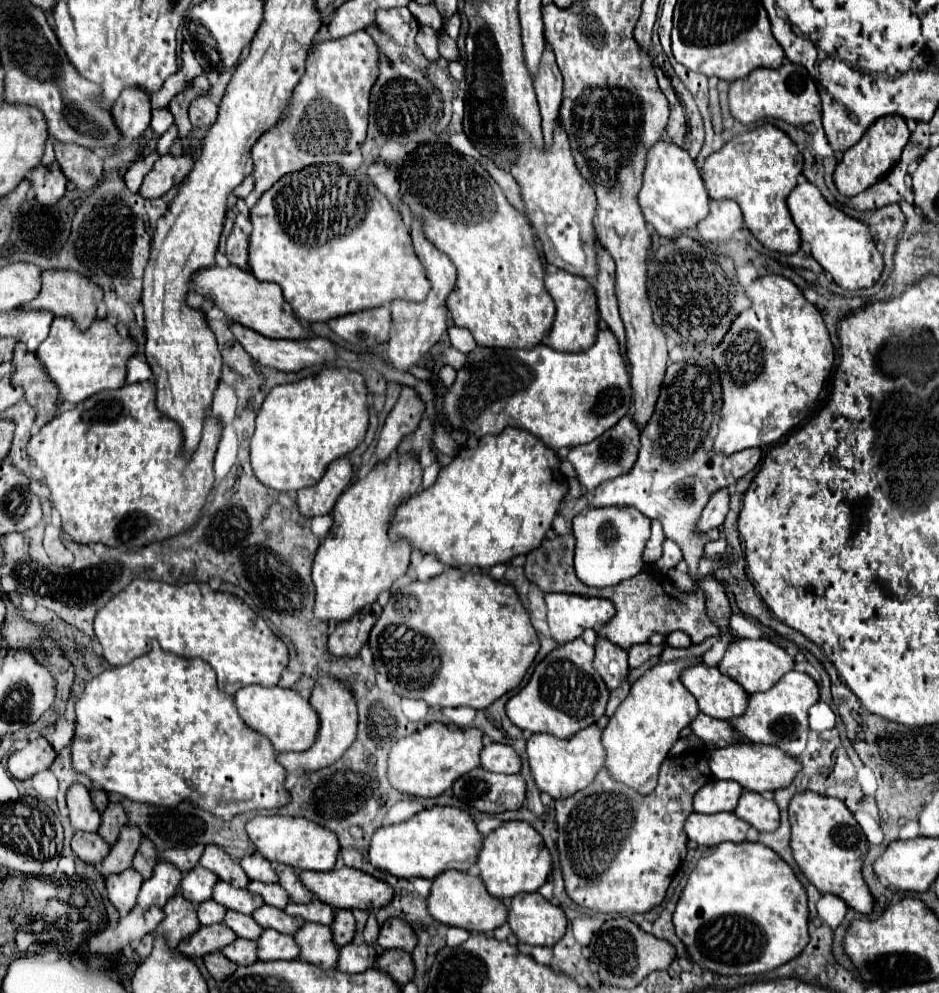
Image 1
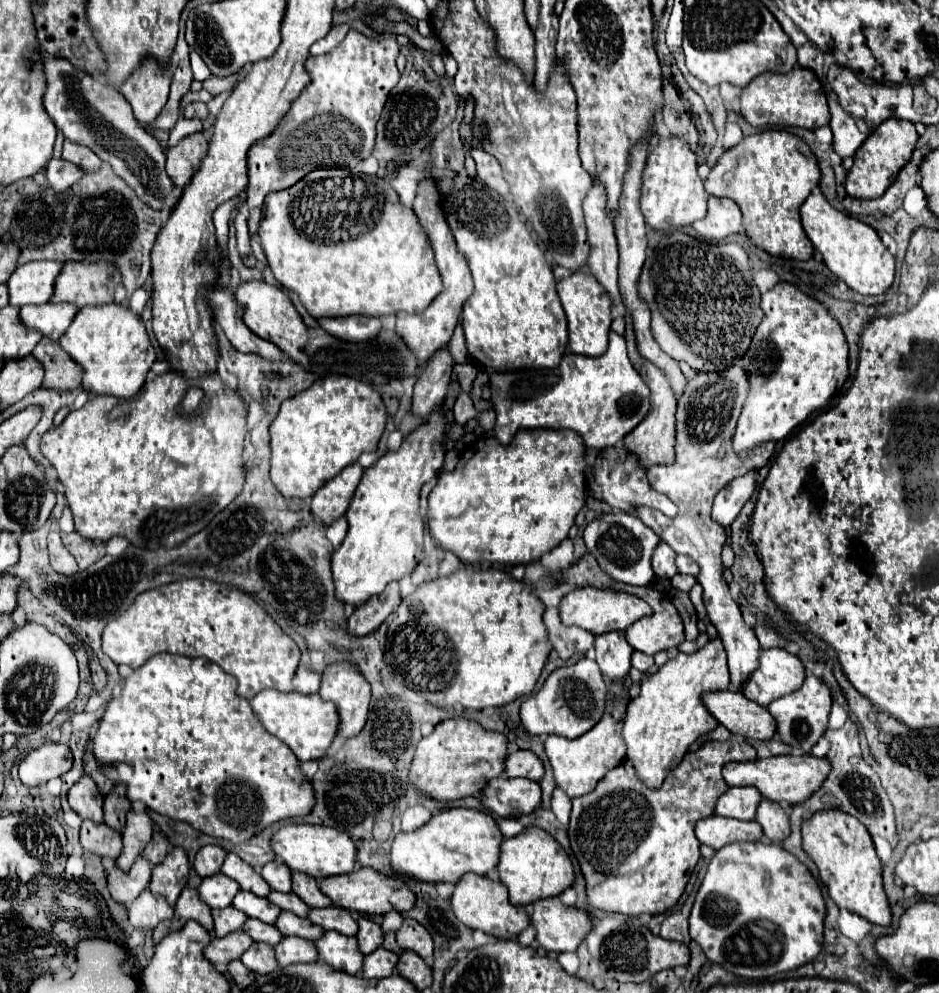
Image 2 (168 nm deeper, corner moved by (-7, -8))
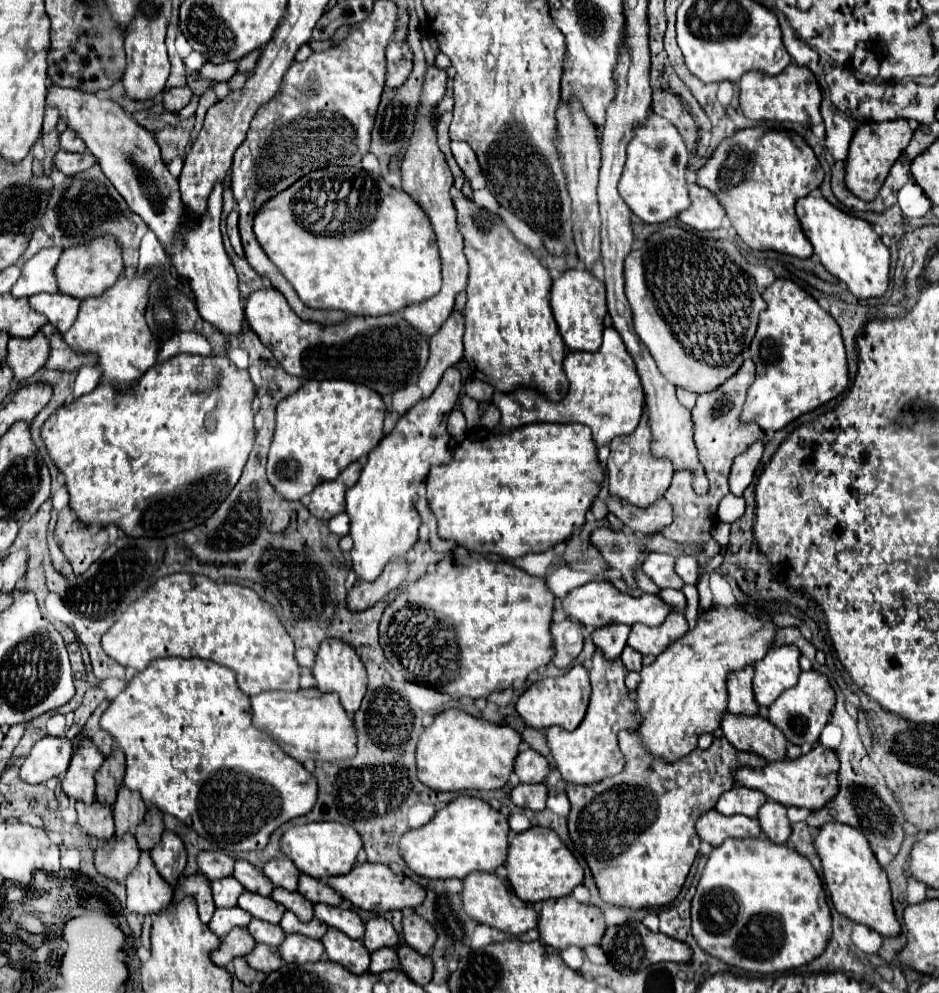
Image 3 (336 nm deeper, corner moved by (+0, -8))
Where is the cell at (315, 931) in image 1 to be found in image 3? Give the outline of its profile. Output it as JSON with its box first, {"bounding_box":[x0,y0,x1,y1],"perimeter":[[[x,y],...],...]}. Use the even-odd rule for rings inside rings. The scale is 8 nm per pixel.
{"bounding_box":[320,929,370,975],"perimeter":[[[328,929],[328,933],[320,939],[326,947],[326,955],[330,961],[336,961],[350,969],[352,973],[360,975],[368,971],[370,965],[370,951],[364,949],[364,943],[358,939],[350,939],[348,935],[340,933],[338,929]]]}

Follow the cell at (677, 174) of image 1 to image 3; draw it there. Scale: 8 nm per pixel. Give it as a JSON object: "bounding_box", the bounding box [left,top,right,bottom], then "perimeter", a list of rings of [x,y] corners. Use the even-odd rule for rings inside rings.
{"bounding_box":[618,113,690,223],"perimeter":[[[652,113],[648,121],[644,121],[640,129],[636,129],[636,135],[628,143],[628,157],[618,191],[630,211],[644,223],[664,223],[676,219],[680,211],[690,207],[686,187],[686,165],[688,149],[680,133],[674,129],[672,123]]]}

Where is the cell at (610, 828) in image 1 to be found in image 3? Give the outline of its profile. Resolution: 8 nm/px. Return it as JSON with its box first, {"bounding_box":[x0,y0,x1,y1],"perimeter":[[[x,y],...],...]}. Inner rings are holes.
{"bounding_box":[566,729,768,909],"perimeter":[[[622,729],[618,733],[620,749],[626,757],[626,767],[622,773],[604,779],[596,785],[568,785],[566,795],[570,799],[570,815],[568,829],[574,847],[584,855],[590,865],[596,885],[600,889],[600,897],[606,903],[628,907],[628,909],[644,909],[644,907],[662,907],[672,903],[698,855],[700,837],[696,833],[696,819],[710,809],[716,807],[720,795],[736,785],[734,769],[740,767],[764,767],[768,761],[756,753],[736,751],[726,737],[714,739],[714,743],[702,751],[694,749],[680,761],[668,763],[660,761],[660,757],[650,757],[650,753],[640,745],[640,735],[636,731]]]}

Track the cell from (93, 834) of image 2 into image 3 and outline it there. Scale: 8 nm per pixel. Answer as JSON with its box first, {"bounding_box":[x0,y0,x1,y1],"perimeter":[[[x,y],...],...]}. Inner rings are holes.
{"bounding_box":[76,801,114,839],"perimeter":[[[78,801],[76,811],[78,811],[78,825],[88,835],[96,839],[110,839],[114,835],[114,819],[110,805],[100,805],[100,801],[84,805],[84,801]]]}

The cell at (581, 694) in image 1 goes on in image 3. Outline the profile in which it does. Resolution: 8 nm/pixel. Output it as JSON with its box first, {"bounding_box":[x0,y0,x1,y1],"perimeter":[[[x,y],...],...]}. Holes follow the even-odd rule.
{"bounding_box":[516,665,590,731],"perimeter":[[[574,665],[566,675],[560,677],[546,677],[540,679],[536,683],[532,683],[518,699],[516,709],[522,715],[522,719],[526,721],[526,725],[534,727],[534,729],[548,729],[552,725],[560,725],[568,731],[574,731],[588,709],[590,703],[590,679],[588,679],[588,671],[582,665]]]}

